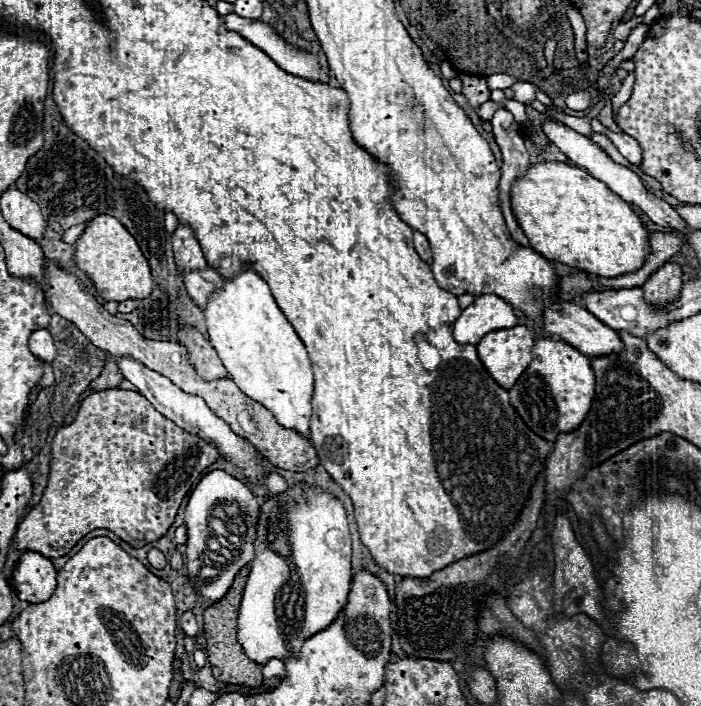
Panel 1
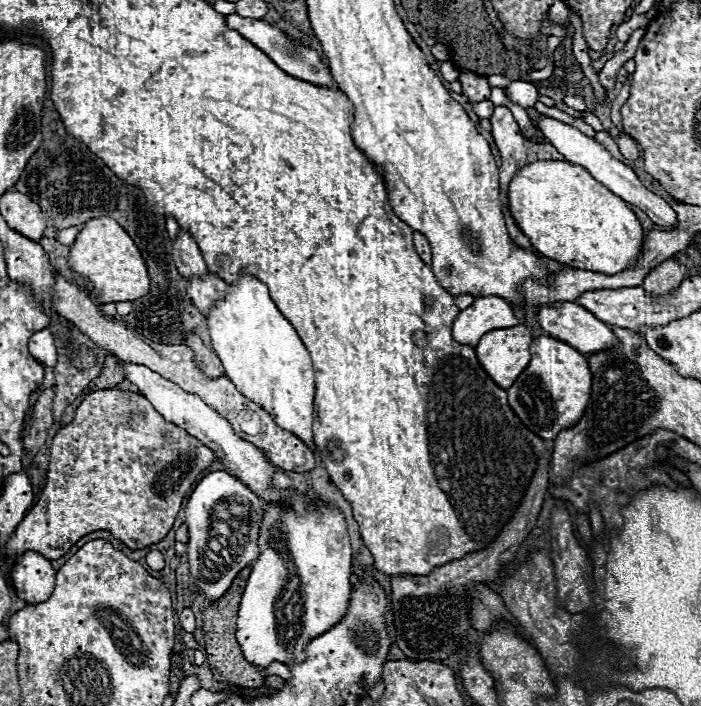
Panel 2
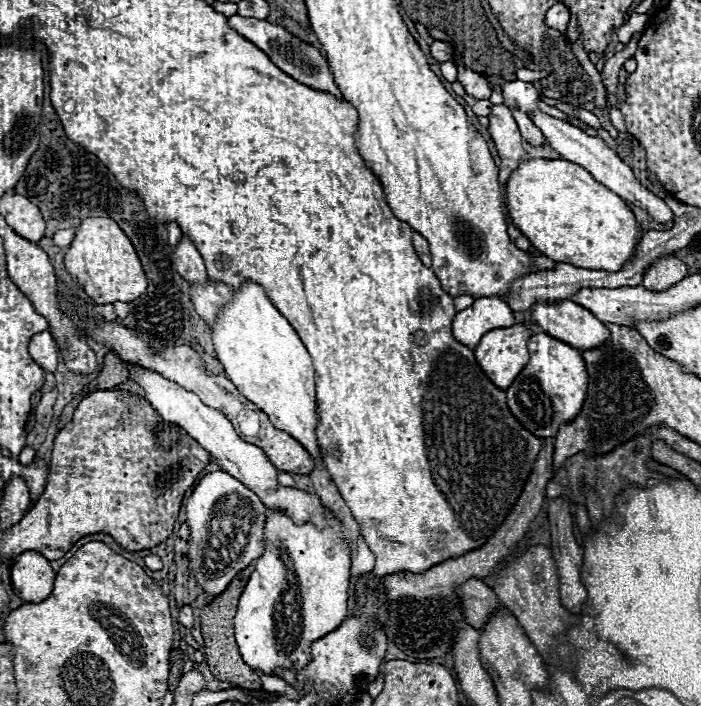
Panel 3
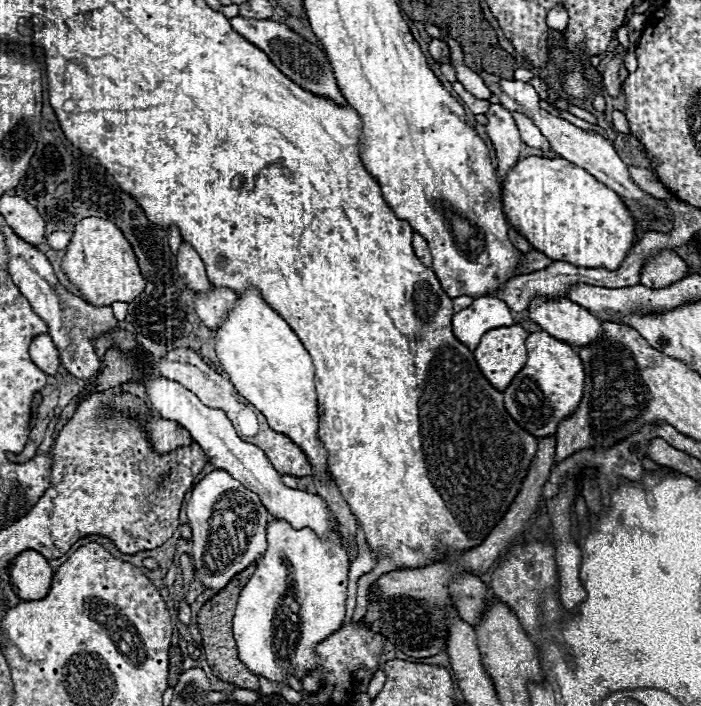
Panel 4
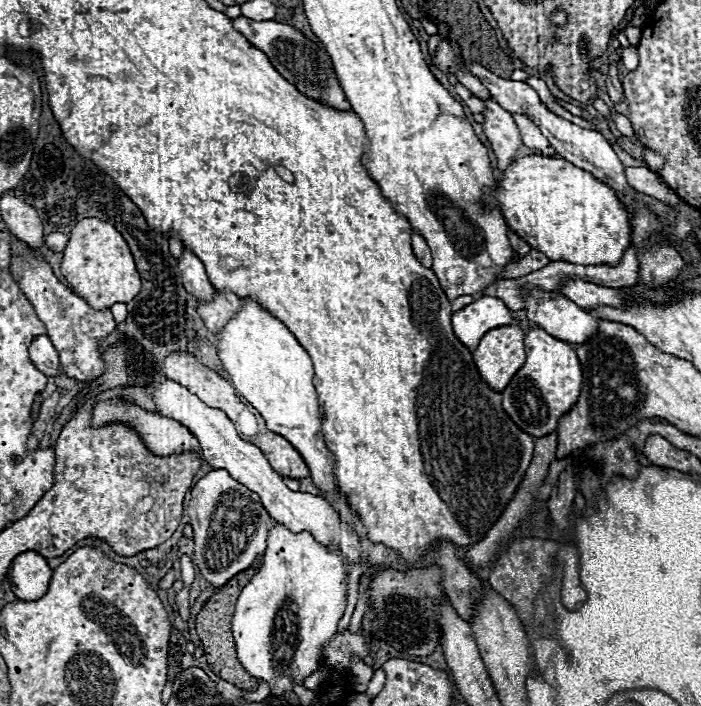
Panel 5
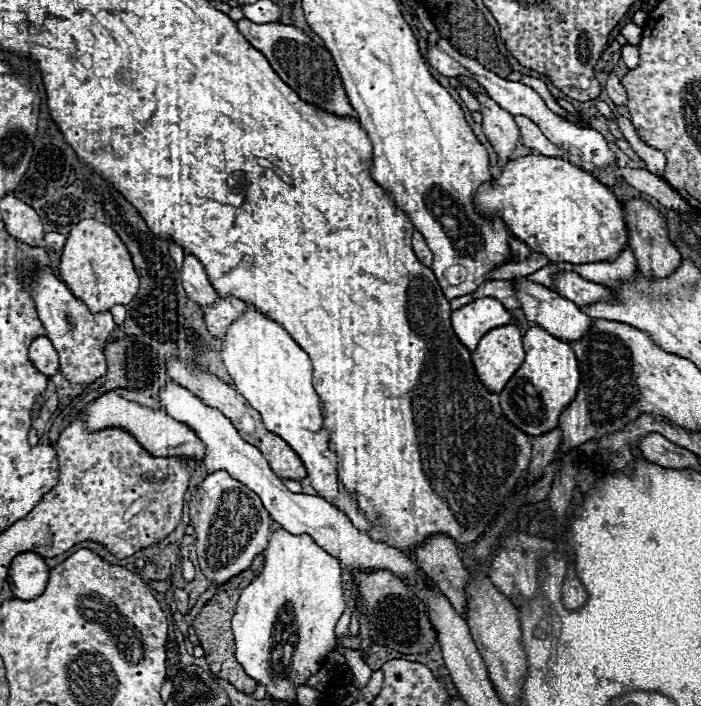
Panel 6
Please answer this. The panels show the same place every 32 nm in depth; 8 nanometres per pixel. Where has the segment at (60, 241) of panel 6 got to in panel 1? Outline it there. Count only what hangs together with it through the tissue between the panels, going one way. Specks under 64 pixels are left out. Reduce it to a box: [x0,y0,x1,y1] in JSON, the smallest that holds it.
[62,222,88,244]

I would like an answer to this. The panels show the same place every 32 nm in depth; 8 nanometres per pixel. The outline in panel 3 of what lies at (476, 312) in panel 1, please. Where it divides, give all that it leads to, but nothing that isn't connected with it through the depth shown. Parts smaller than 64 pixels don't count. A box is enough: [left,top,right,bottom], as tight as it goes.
[452,296,516,350]

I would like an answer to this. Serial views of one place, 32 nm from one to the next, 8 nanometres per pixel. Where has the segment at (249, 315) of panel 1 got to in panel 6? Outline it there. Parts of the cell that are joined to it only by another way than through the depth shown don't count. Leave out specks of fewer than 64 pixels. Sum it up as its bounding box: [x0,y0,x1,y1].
[222,306,370,530]

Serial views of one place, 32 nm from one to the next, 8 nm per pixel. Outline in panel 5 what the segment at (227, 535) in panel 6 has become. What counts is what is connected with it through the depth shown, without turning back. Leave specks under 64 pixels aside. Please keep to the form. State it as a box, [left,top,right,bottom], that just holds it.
[188,470,272,588]

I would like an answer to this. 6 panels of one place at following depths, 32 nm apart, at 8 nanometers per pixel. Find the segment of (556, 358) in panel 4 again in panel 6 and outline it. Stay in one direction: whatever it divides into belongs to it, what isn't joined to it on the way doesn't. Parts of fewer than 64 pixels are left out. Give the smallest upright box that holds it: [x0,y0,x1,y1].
[500,328,580,436]

